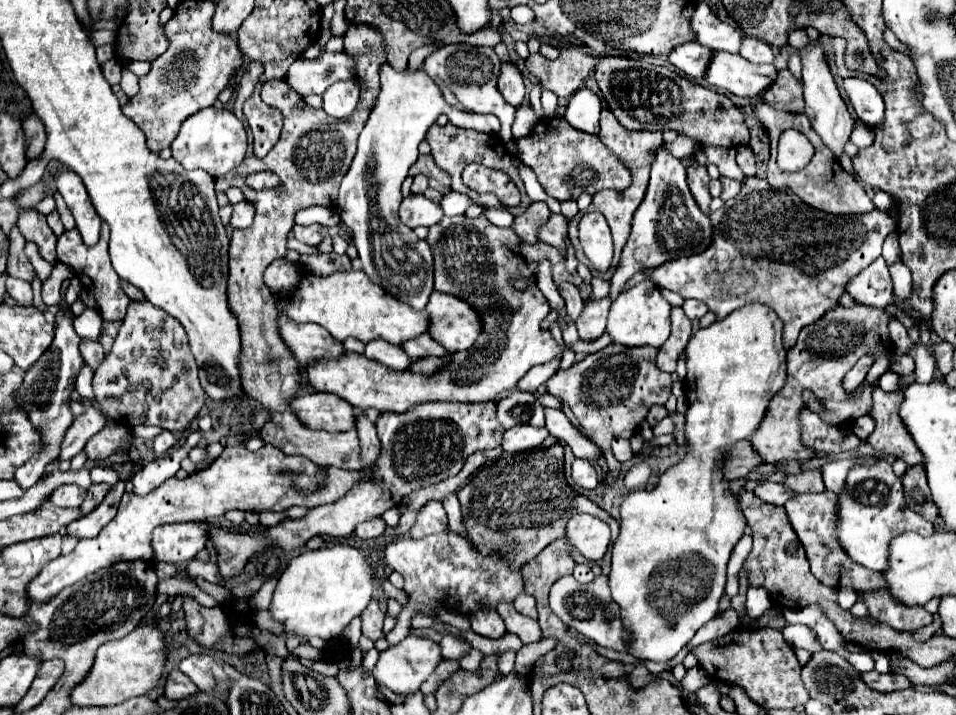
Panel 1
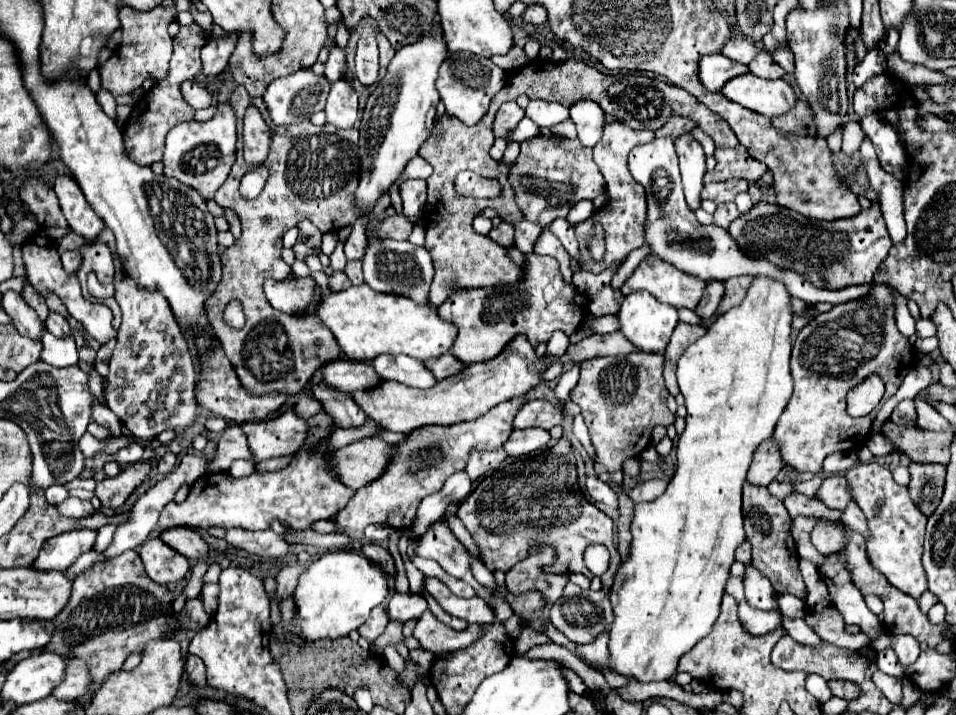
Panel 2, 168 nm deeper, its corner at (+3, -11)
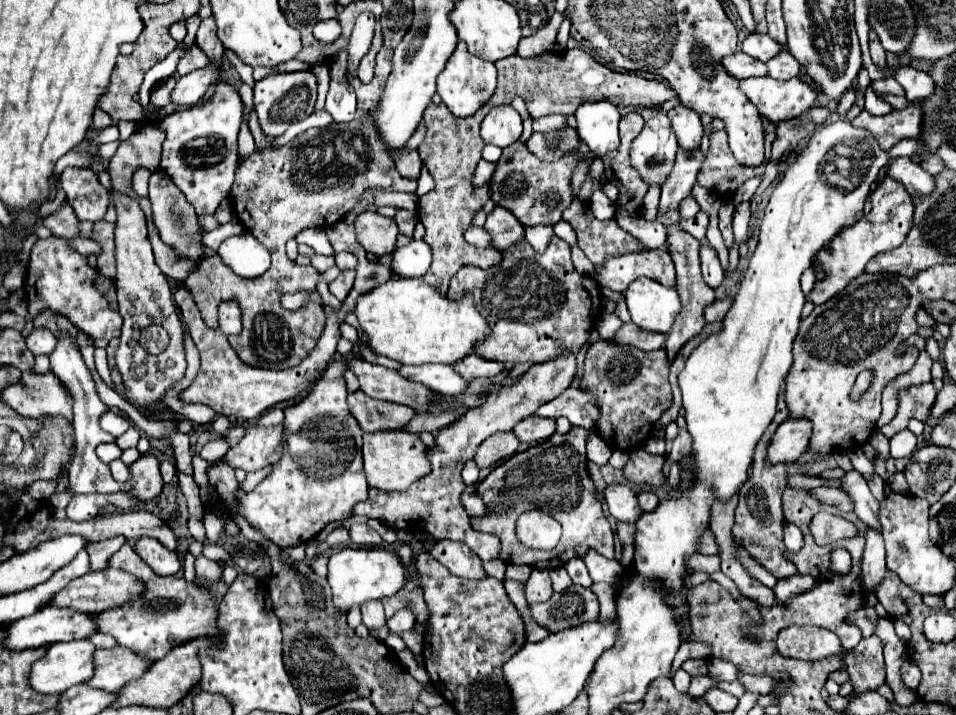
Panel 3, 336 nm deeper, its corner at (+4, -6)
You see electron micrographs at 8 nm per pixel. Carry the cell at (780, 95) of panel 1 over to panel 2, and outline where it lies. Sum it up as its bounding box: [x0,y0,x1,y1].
[772,101,816,137]

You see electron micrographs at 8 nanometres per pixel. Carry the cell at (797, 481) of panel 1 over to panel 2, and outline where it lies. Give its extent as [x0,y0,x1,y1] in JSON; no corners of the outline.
[816,475,852,509]

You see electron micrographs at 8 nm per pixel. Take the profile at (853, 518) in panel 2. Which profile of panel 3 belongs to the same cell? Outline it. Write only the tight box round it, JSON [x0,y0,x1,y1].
[861,528,885,590]

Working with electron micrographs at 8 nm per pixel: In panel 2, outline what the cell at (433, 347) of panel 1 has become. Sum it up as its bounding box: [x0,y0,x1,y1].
[426,353,464,381]

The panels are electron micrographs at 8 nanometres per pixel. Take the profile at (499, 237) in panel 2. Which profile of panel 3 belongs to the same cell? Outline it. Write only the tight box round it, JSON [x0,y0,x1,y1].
[467,226,491,248]

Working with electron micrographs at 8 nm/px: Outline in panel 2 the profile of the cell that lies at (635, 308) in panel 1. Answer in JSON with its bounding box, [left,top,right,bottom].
[618,291,678,353]

